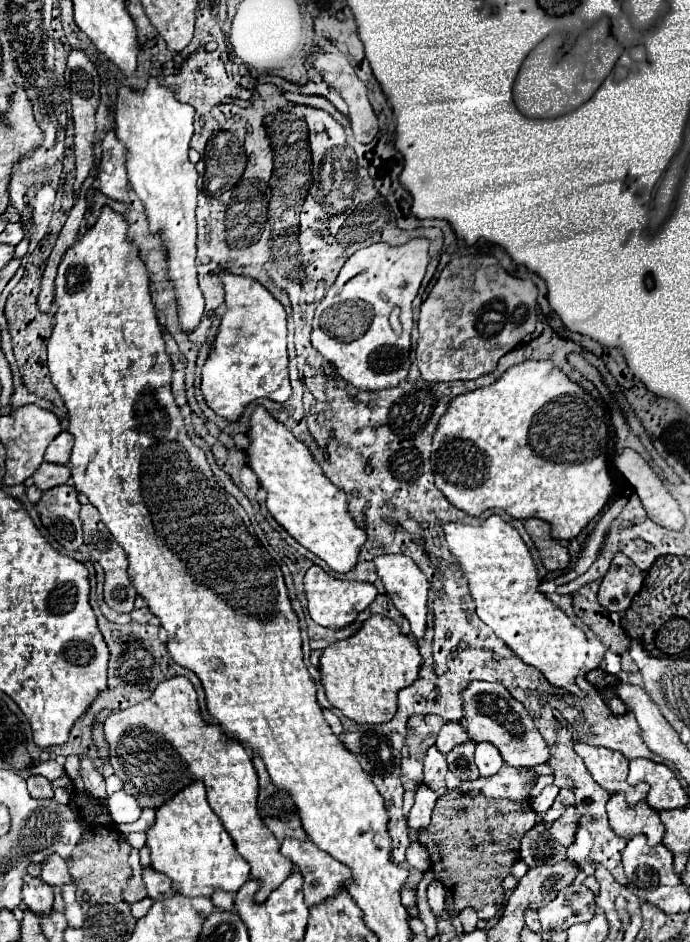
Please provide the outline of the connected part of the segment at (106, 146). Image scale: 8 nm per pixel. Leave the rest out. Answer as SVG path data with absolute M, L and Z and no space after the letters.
M110 130L102 142L102 162L98 170L98 190L118 202L130 204L128 178L126 178L126 148L116 140Z

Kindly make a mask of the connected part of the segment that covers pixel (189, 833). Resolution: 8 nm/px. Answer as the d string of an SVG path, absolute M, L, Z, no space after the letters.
M200 780L188 784L174 798L156 810L154 824L146 830L152 868L172 880L172 888L182 896L212 896L216 888L238 892L250 878L248 862L238 854L230 834L206 800Z

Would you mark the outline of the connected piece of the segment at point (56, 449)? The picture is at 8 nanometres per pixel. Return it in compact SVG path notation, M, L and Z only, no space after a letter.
M60 432L60 436L56 436L52 440L52 444L48 446L44 460L52 462L52 464L68 464L72 446L74 446L74 440L72 440L70 432Z

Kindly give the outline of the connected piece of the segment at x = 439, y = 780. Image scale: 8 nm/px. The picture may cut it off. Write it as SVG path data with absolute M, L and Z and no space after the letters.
M432 746L424 758L424 784L438 792L444 794L446 792L446 774L448 774L448 764L444 754L438 752L436 746Z

